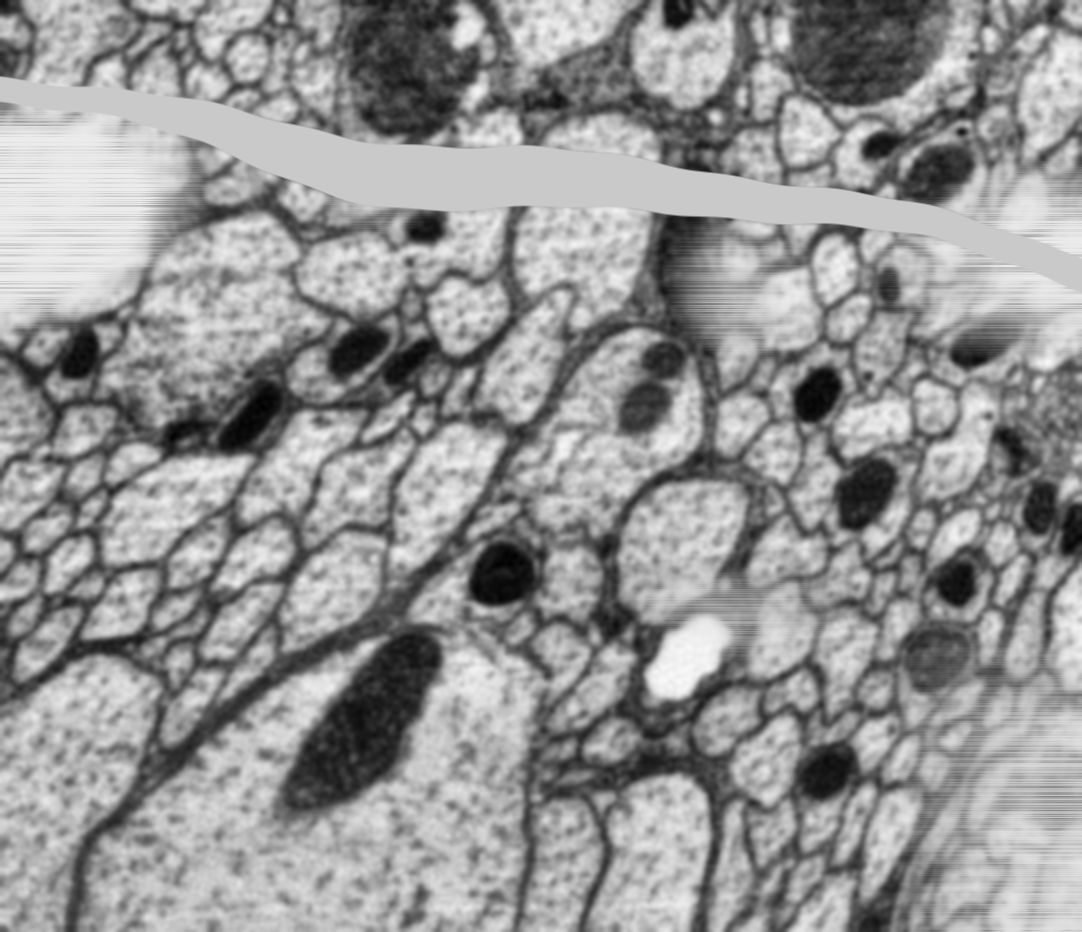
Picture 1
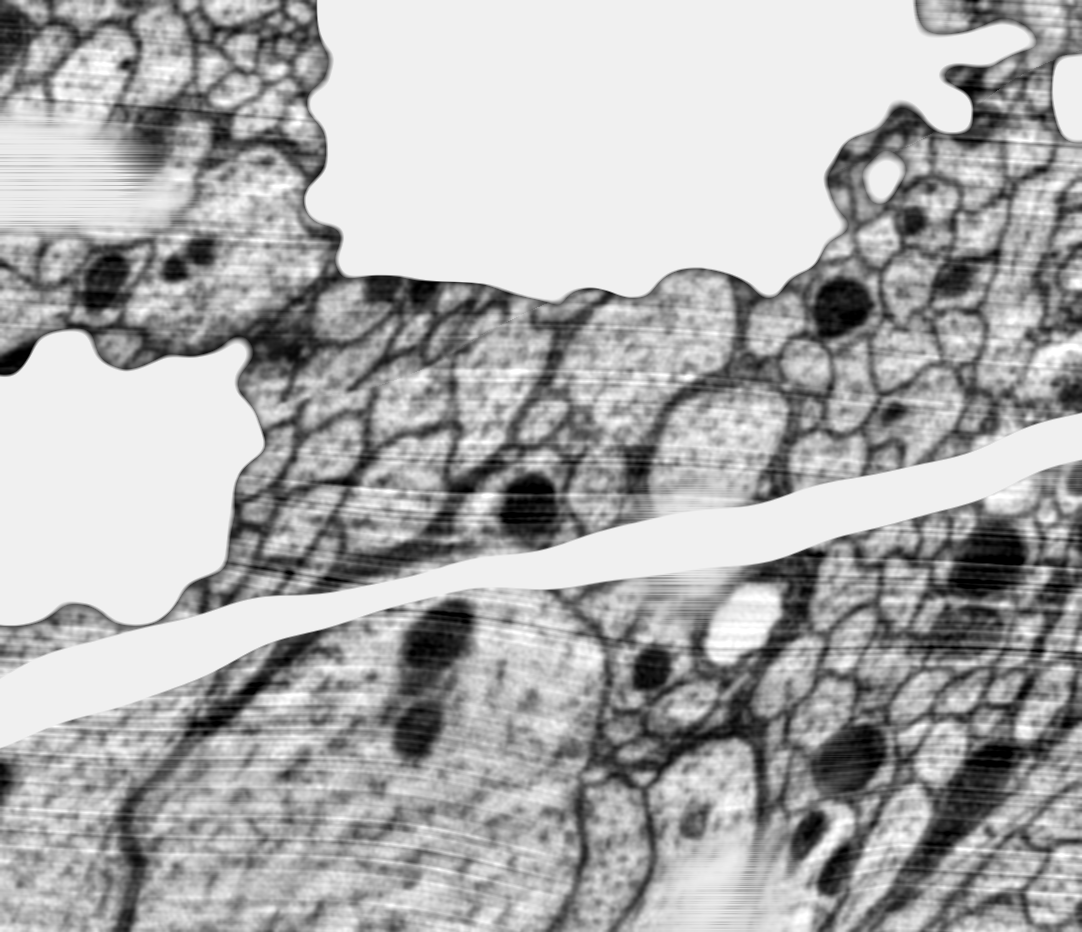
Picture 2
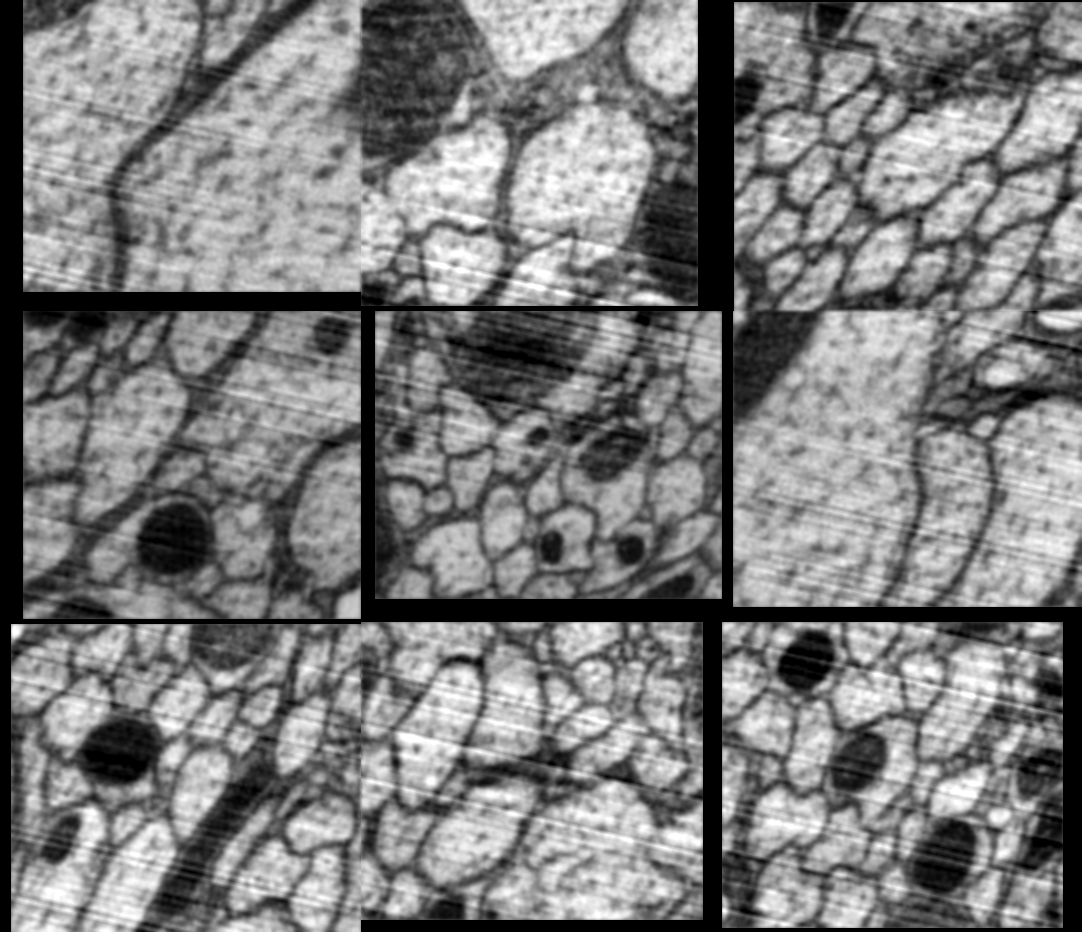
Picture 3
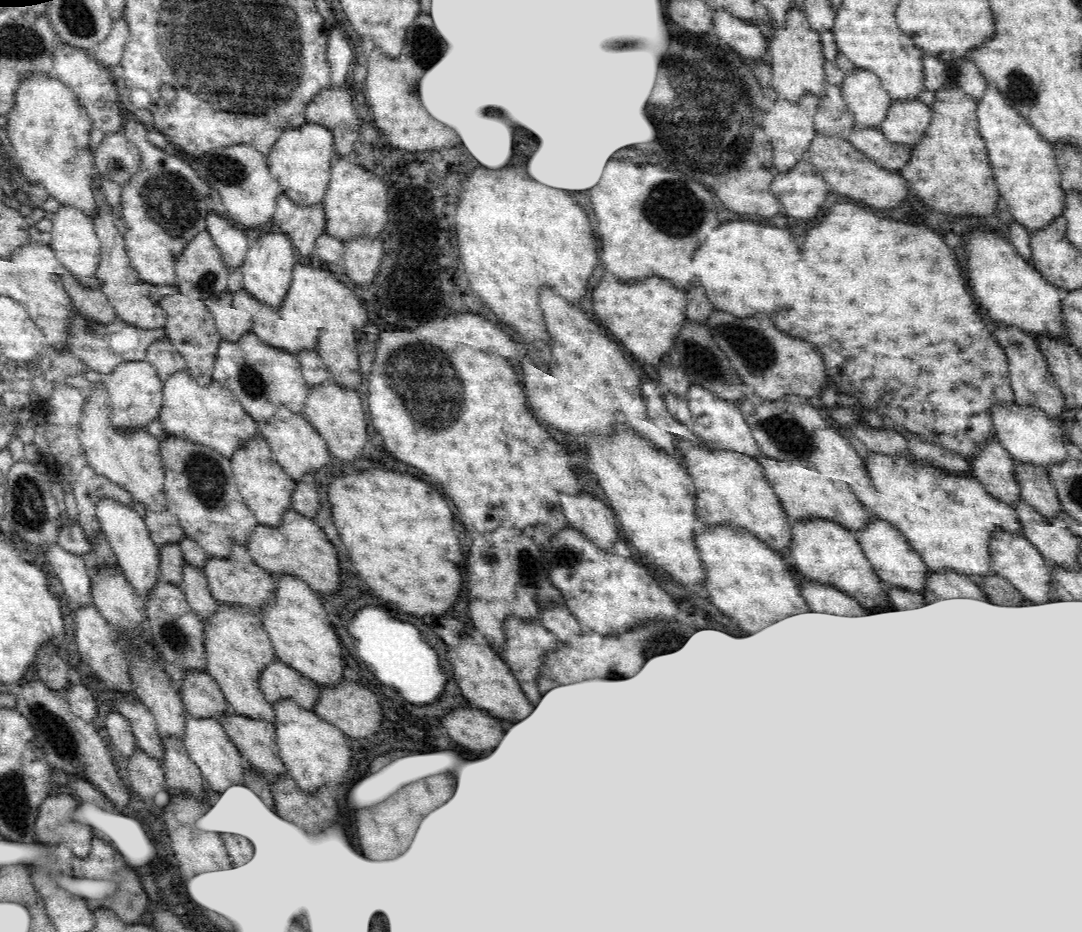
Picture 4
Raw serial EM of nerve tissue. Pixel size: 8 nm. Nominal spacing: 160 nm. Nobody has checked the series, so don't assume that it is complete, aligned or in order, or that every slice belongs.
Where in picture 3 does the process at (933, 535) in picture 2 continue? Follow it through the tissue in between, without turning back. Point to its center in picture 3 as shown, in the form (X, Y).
(884, 846)

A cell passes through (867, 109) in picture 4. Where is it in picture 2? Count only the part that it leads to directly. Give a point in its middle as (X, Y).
(242, 48)

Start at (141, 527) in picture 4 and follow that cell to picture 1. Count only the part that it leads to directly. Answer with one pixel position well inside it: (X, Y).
(960, 530)

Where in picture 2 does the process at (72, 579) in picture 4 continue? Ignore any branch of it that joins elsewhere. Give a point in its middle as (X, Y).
(1057, 538)

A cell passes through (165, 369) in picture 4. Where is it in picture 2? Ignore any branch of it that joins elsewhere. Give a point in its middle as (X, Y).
(963, 286)

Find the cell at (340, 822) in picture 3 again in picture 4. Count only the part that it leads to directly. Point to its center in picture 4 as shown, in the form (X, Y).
(60, 821)

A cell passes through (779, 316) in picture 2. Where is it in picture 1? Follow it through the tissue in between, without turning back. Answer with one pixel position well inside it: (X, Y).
(741, 415)

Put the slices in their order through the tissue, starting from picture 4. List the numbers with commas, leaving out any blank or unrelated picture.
4, 1, 3, 2

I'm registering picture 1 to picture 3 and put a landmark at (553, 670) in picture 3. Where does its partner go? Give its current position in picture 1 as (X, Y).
(214, 41)

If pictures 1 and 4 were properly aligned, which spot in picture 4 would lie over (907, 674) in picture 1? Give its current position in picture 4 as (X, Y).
(157, 651)

